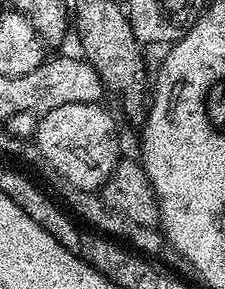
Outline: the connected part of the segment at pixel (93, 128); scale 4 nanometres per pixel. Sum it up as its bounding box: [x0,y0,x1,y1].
[37,102,119,192]

